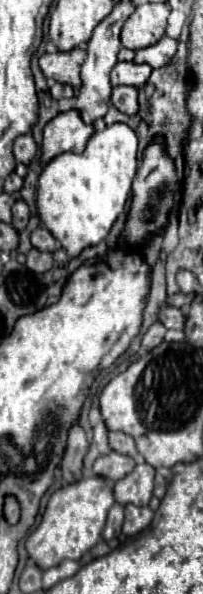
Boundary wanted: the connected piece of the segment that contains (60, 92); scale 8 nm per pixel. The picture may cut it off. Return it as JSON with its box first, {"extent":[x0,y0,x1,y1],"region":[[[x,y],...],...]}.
{"extent":[49,80,75,100],"region":[[[49,80],[49,88],[51,88],[51,96],[53,96],[55,100],[59,100],[59,98],[73,98],[73,94],[75,94],[71,86],[59,84],[59,82],[55,82],[55,80]]]}

